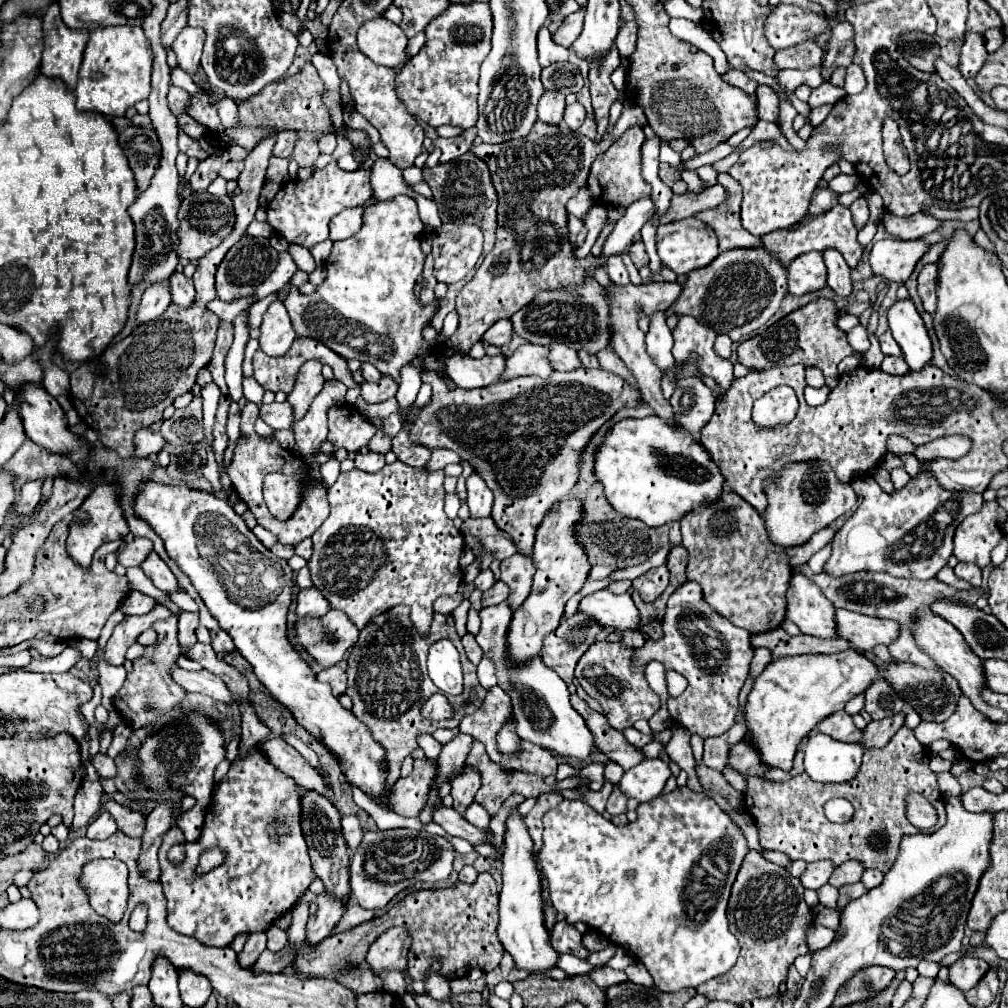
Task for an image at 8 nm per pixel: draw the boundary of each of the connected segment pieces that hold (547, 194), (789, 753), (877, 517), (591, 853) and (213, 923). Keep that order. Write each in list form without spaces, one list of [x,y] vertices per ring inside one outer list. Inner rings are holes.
[[[541,120],[535,122],[529,136],[519,138],[515,142],[503,144],[479,144],[473,146],[469,152],[473,156],[485,160],[489,164],[489,172],[493,176],[493,188],[497,192],[497,242],[493,250],[485,256],[483,264],[477,268],[471,282],[465,284],[461,294],[457,296],[457,314],[459,314],[459,328],[451,336],[453,348],[469,352],[469,348],[481,340],[487,328],[491,328],[501,318],[511,318],[513,312],[527,306],[539,290],[555,290],[555,288],[569,288],[581,284],[583,268],[581,262],[573,256],[573,248],[567,242],[567,210],[565,204],[571,196],[579,192],[587,184],[587,176],[591,170],[593,160],[605,152],[613,140],[603,140],[599,144],[591,142],[585,136],[577,136],[573,132],[563,134],[559,126],[545,124]]]
[[[845,650],[837,654],[805,654],[805,656],[791,656],[791,658],[775,658],[757,678],[753,684],[753,690],[747,696],[745,704],[745,722],[747,722],[747,732],[745,738],[751,742],[751,746],[759,752],[763,766],[767,768],[779,768],[789,772],[793,768],[793,758],[799,750],[799,744],[809,736],[809,732],[825,718],[831,716],[837,710],[843,710],[845,704],[865,692],[869,684],[877,678],[877,666],[873,660],[869,660],[861,652]]]
[[[919,472],[919,476],[909,480],[905,488],[895,490],[889,496],[873,478],[867,476],[857,476],[851,486],[863,496],[863,502],[833,538],[831,556],[823,564],[823,572],[829,576],[845,576],[867,570],[887,572],[897,578],[935,578],[935,574],[947,566],[947,560],[953,554],[953,532],[957,524],[971,512],[977,512],[983,504],[981,494],[949,492],[939,488],[937,480],[927,472]],[[949,500],[959,504],[957,516],[949,520],[935,520],[933,514]],[[907,536],[913,536],[913,544],[905,544]]]
[[[685,786],[641,804],[637,820],[625,826],[615,826],[581,800],[563,800],[543,816],[543,850],[537,860],[547,874],[553,908],[563,912],[569,924],[583,920],[589,928],[599,930],[613,944],[629,950],[643,962],[659,990],[677,992],[681,988],[697,988],[725,974],[737,962],[739,944],[729,932],[725,912],[733,880],[747,852],[745,836],[731,818],[711,798],[695,794]],[[687,890],[705,890],[717,896],[715,906],[703,912],[703,922],[687,918],[681,902],[689,894]]]
[[[261,748],[237,756],[213,790],[199,840],[189,844],[177,826],[169,828],[159,848],[159,864],[161,884],[169,904],[167,922],[179,934],[197,938],[207,946],[225,948],[239,934],[267,930],[297,904],[299,896],[317,878],[301,832],[299,784],[277,770]],[[173,844],[185,844],[187,848],[187,858],[179,866],[167,860]],[[213,846],[227,852],[225,864],[205,876],[195,874],[199,854]]]

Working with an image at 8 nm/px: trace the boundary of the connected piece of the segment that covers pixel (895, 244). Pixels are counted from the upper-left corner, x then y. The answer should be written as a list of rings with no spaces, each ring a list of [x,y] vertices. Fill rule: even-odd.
[[[879,240],[871,248],[871,268],[883,280],[903,284],[915,270],[921,256],[931,248],[925,240]]]

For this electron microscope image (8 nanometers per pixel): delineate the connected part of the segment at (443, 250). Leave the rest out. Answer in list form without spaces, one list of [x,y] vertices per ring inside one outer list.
[[[441,224],[433,232],[433,274],[437,282],[453,284],[471,272],[483,250],[483,234],[473,224]]]

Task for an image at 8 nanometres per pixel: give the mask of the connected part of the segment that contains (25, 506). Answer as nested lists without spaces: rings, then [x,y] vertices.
[[[43,478],[31,480],[21,488],[21,502],[15,510],[15,514],[29,514],[35,510],[35,506],[41,500],[41,486],[43,486]]]

